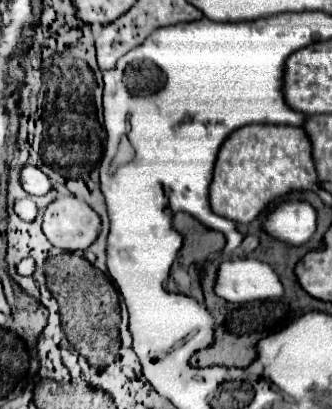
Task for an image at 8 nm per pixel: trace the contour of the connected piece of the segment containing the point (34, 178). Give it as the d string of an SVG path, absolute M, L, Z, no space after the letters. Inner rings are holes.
M26 167L22 169L22 187L30 195L46 195L52 189L52 183L38 167Z

